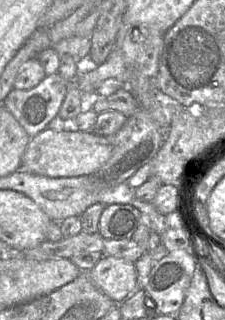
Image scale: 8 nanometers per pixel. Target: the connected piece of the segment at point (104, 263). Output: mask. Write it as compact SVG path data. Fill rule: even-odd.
M103 256L90 271L81 272L88 273L90 280L99 290L116 304L120 304L138 288L138 278L134 263L123 258Z

